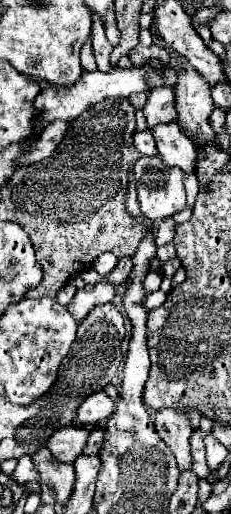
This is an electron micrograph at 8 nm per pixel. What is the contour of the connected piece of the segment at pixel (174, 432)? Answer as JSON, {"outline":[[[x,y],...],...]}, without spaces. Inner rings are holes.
{"outline":[[[161,409],[155,415],[155,429],[159,437],[167,443],[167,447],[173,451],[177,459],[179,471],[191,469],[191,447],[189,447],[189,437],[193,433],[189,417],[183,411],[175,409]]]}

